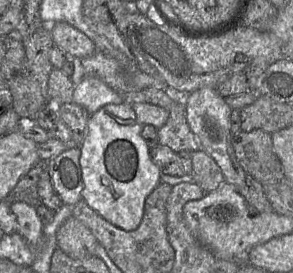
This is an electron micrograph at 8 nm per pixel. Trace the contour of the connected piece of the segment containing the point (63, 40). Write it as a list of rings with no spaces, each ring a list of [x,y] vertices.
[[[65,22],[51,23],[50,32],[54,45],[74,57],[83,59],[96,51],[94,42],[86,34]]]

